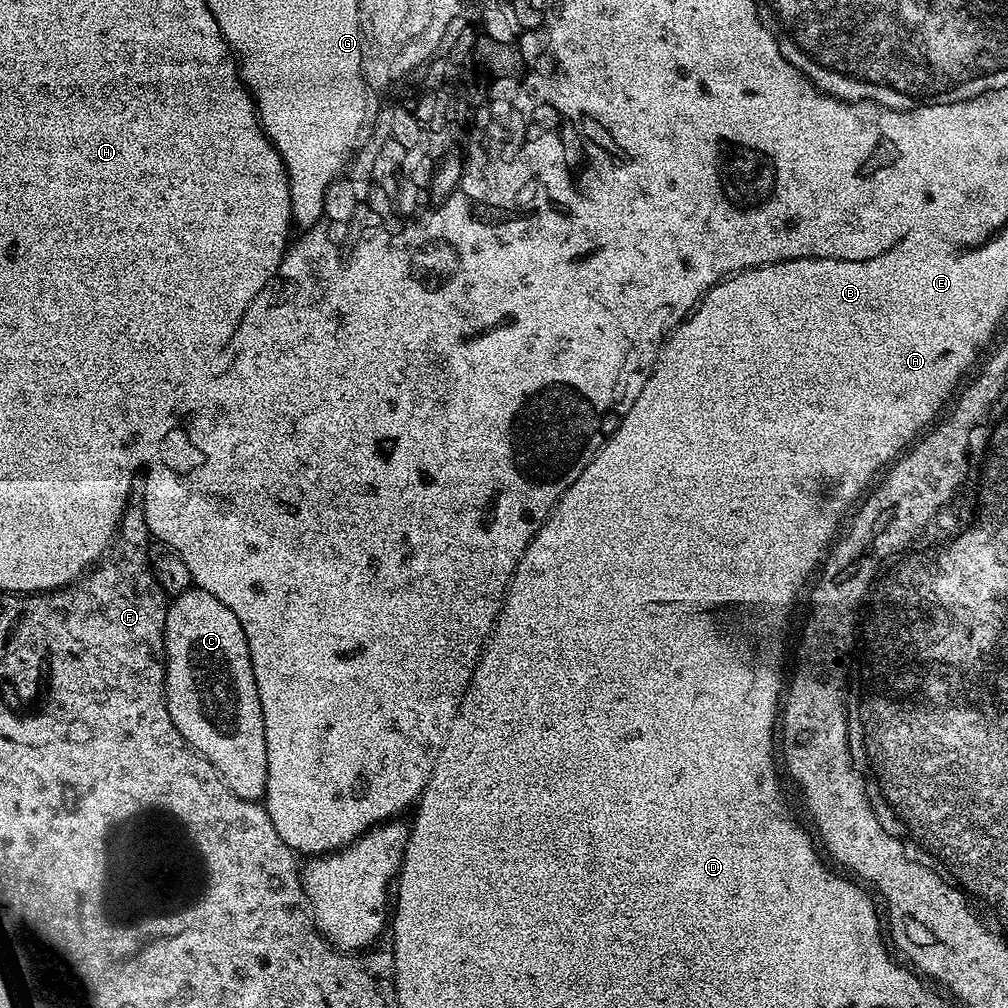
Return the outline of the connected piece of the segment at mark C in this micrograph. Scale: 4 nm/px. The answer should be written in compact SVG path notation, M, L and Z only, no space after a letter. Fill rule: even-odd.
M188 587L171 597L164 623L164 701L170 722L199 756L220 773L228 789L243 800L259 801L264 795L266 766L266 730L262 718L262 702L254 682L254 666L250 662L250 646L242 630L242 622L234 613L206 590Z

